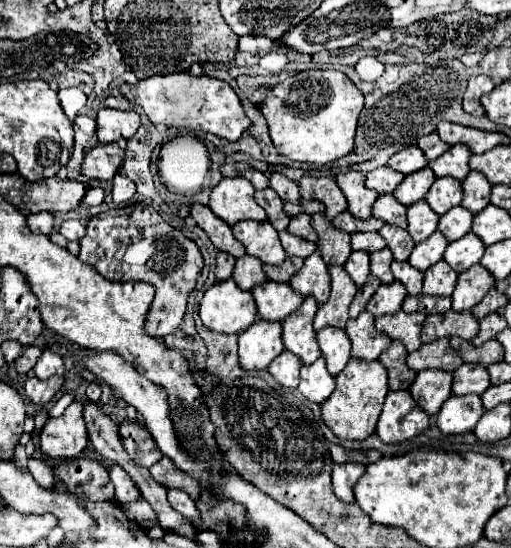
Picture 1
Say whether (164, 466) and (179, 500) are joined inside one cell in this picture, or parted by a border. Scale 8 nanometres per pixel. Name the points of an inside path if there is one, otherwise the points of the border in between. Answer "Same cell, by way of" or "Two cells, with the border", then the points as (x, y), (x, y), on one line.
Two cells, with the border (167, 489), (174, 488), (186, 491), (186, 493), (190, 495), (190, 497), (194, 501), (198, 501)

